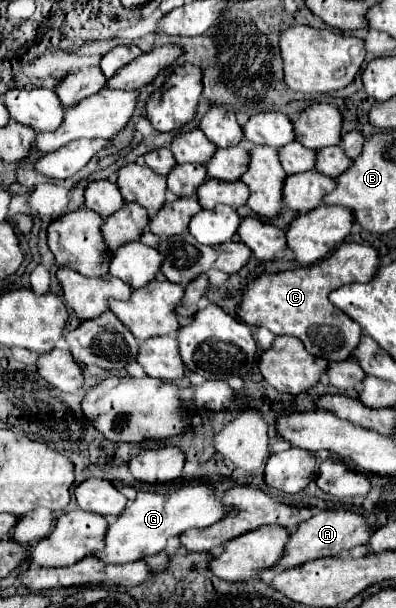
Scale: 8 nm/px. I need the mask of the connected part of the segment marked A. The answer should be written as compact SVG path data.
M325 509L297 527L297 531L291 535L291 541L287 543L283 561L275 569L295 567L295 565L301 565L303 561L309 561L315 557L341 555L341 551L351 551L355 547L365 545L371 539L371 535L373 535L373 529L361 513L353 513L353 511L345 511L345 509Z

